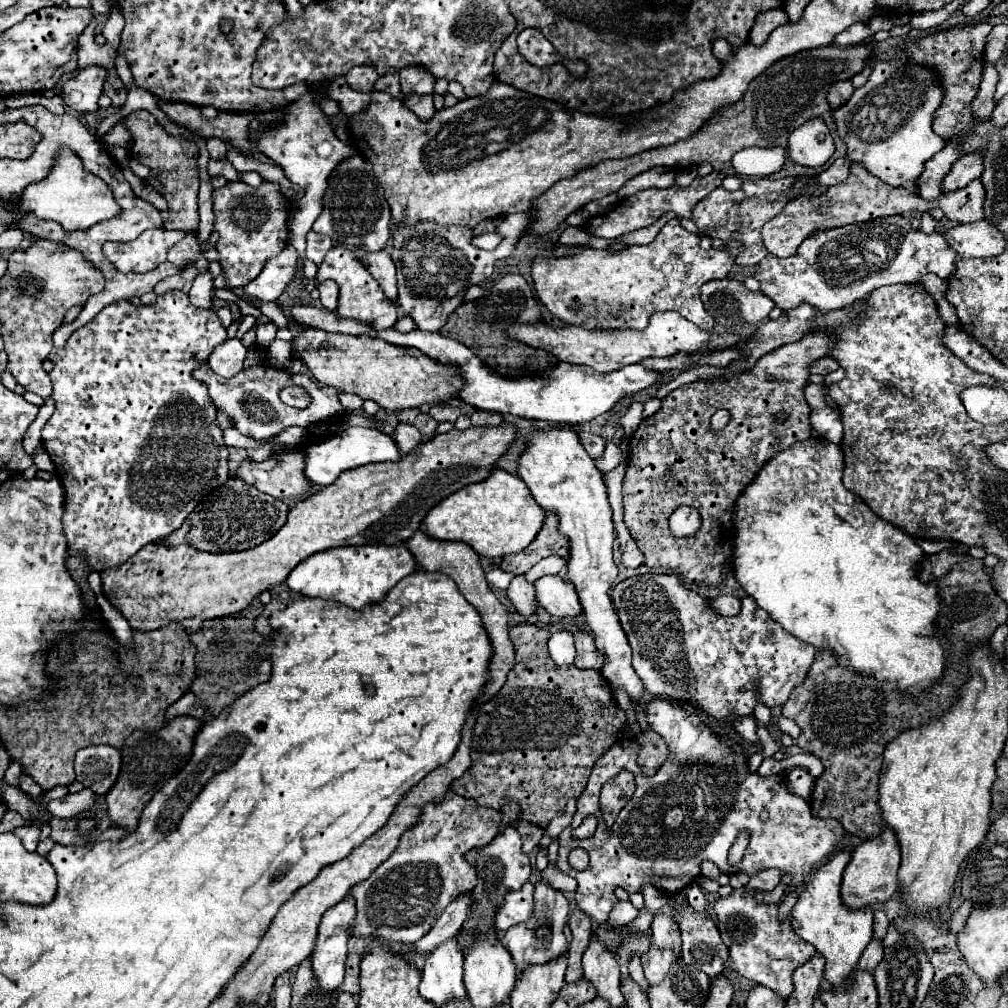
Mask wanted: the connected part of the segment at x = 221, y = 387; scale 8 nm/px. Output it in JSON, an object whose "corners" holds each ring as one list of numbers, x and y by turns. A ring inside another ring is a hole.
{"corners":[[203,365,199,369,199,379,207,383,209,395,213,399,215,407,219,411,225,411,231,417,233,427,237,427,243,435,253,437,253,439,263,443,263,447,259,449,259,451,263,451,263,461,269,459,271,455,287,449,287,445,275,445,273,443,273,437,277,437,283,429,287,429,291,425,309,427,309,425,327,423,327,421,333,421,335,417,339,417,343,413,337,389,333,389,333,387,319,387,307,375,289,375,287,371,273,369,273,367,267,367,267,365,257,365,257,367,245,369,245,371,241,371,239,375,231,377,231,379,217,377,209,369,209,365],[289,385,303,387,311,395,311,405,305,407,305,409,293,409,293,407,285,405,279,399,279,391,289,387]]}

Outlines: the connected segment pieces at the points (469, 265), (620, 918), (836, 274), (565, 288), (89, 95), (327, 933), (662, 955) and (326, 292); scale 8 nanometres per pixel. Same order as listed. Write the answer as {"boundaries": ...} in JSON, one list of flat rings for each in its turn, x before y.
{"boundaries":[[[413,223,413,227,393,227,391,245,391,257,397,267,397,303,421,331,441,331,449,315,443,307,451,307,451,311,457,309,471,285,479,285,491,277,497,259,495,251,473,247,471,229,461,225,441,227,437,223]],[[617,901,613,911,609,913,607,923,611,927,621,927,621,925,629,925,635,917,639,915,639,911,629,903,629,901]],[[901,215,893,217,883,217,883,219,873,219,867,223,853,223,837,229,827,229,813,233,807,237,799,251,787,259,767,255,755,273,755,279,761,283,761,291,775,301,783,311,789,311,797,305,811,303,817,311,833,311,841,307,849,307,859,299,865,299,871,291,883,285,893,285,893,283,917,283,923,275,935,273,941,279,949,279,955,271,955,257,957,253,947,245,945,237,941,233,923,233,923,231,913,231,909,219]],[[671,219,669,223,663,225,653,243,631,245,621,253,609,253,605,249,583,249,573,257,551,259,547,257,547,251,553,247,535,245,539,253,537,259,533,261,533,283,537,297,557,319,561,319,567,325,579,325,585,329,645,329,653,313,677,309,687,321,695,323,705,331,711,331,715,321,705,309,701,309,699,287,711,279,729,277,729,271,735,265,735,257,741,249,741,243,729,241,727,249,723,251,719,249,705,251,699,247,699,239,701,239,699,235,685,231,677,219]],[[89,65,87,69,81,69,77,77,69,79,61,91,57,89,45,91,47,97,61,95,65,107,77,111,77,113,95,113,99,109,97,101,103,93,103,83,107,79,107,69,101,65]],[[347,895,343,901,339,901,335,907,331,907,319,925,319,935,317,935,317,945,315,951,311,955,313,961,313,973,315,979,319,981,319,987,323,991,333,991,343,983,343,973,345,973,345,959,347,959,347,941,351,937,351,927,353,927,353,919,357,915,355,909,355,901,351,895]],[[649,947,649,951,645,951,645,955,641,955,641,963,643,963,643,971,649,983,661,983,661,979,665,977,665,973,669,971,669,967,673,965,673,961,677,959,677,955,673,955,673,951,669,949,659,949,659,947]],[[323,281,319,283,319,301,327,311,335,311,338,306,339,287,335,281]]]}

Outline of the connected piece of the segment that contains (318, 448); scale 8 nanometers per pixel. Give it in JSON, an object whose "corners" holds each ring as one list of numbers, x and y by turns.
{"corners":[[349,427,343,429,329,439,323,439,319,443,313,443,303,449,305,453,305,477,313,485,331,485,343,471,355,469,367,463,377,463,377,461,399,461,401,453,397,449,397,443,393,437,381,433,379,429,367,429,367,427]]}

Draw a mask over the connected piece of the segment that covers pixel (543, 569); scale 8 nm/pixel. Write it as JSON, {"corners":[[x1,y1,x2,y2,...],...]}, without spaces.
{"corners":[[557,555,545,557,545,559,541,559,537,565,533,565,533,567,525,573,525,579,527,579,529,583,535,583,537,579,541,579,541,577,545,577,545,575,555,575,555,573,559,573,565,565,567,565,567,561,561,559,561,557,557,557]]}

